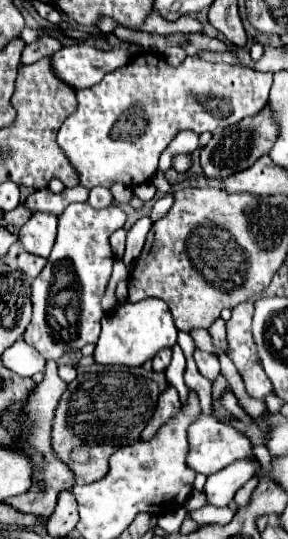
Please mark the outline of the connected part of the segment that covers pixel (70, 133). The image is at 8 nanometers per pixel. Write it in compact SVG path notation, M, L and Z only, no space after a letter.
M144 51L134 55L134 61L107 73L94 87L76 91L78 109L72 113L58 131L58 145L72 163L80 177L80 185L92 189L96 185L110 187L110 183L122 183L124 187L136 187L154 175L158 167L158 157L166 145L182 129L192 129L198 135L204 131L216 131L240 123L246 117L258 115L268 101L268 91L272 87L272 73L250 71L250 67L228 65L228 63L208 63L198 57L186 57L178 67L170 67L164 55Z

